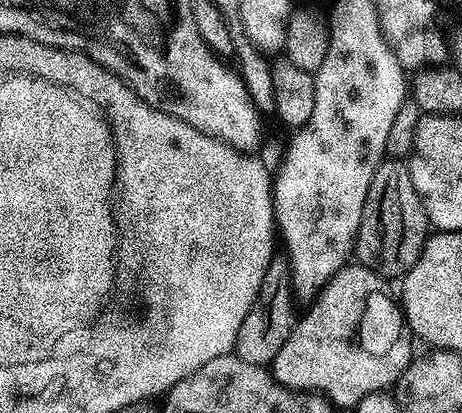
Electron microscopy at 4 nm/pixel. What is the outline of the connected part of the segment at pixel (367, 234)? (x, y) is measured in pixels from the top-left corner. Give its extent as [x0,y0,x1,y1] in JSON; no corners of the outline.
[354,157,431,281]

